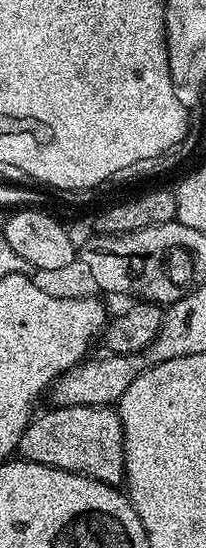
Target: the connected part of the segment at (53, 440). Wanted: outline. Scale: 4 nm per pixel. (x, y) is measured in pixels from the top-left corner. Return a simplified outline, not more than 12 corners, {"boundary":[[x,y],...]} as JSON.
{"boundary":[[51,406],[18,455],[106,484],[125,480],[111,406]]}

